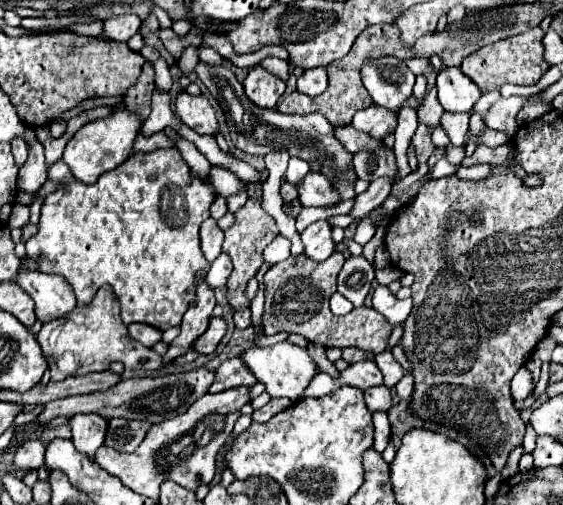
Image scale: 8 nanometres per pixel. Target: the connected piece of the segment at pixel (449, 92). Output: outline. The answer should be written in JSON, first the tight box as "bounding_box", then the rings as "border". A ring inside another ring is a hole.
{"bounding_box":[437,68,481,112],"border":[[[443,68],[437,76],[437,94],[439,94],[439,102],[443,106],[445,112],[473,112],[475,102],[481,98],[481,90],[479,86],[467,78],[465,74],[461,74],[459,68]]]}

